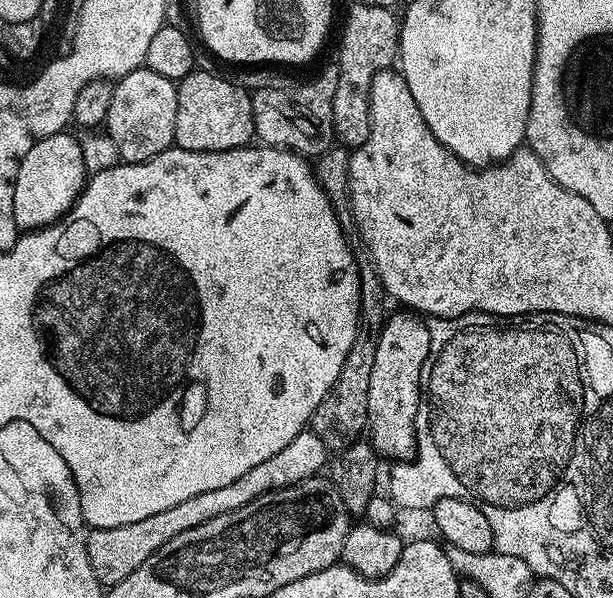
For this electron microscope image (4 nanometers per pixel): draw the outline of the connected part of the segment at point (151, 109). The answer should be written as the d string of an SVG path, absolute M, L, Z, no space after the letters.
M141 68L113 85L106 134L117 145L124 162L145 162L163 150L173 149L174 116L178 116L176 83L166 76L158 76L158 72Z

